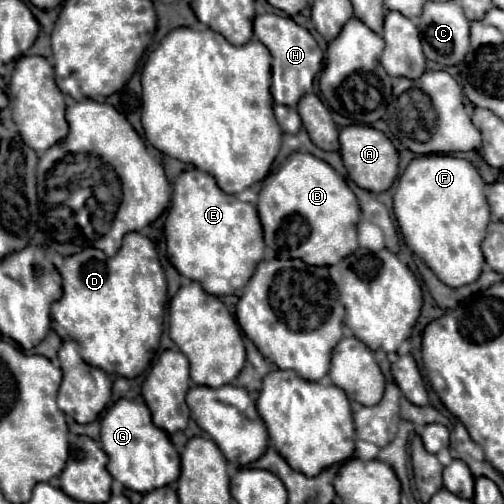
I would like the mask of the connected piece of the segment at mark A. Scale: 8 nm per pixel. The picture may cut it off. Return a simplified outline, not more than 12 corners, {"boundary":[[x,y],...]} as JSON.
{"boundary":[[372,126],[340,130],[350,180],[384,192],[398,176],[394,144]]}

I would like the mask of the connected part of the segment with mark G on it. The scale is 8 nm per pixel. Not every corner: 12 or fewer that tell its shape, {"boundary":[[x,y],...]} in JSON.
{"boundary":[[146,404],[107,409],[106,470],[146,494],[178,478],[180,454]]}

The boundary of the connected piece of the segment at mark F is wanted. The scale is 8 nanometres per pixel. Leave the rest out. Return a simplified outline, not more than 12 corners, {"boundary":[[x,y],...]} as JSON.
{"boundary":[[414,158],[394,214],[440,282],[480,276],[490,208],[468,160]]}

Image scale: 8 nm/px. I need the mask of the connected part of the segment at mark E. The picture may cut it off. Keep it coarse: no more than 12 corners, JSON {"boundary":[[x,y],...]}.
{"boundary":[[210,174],[176,178],[172,266],[214,296],[264,258],[256,206]]}

